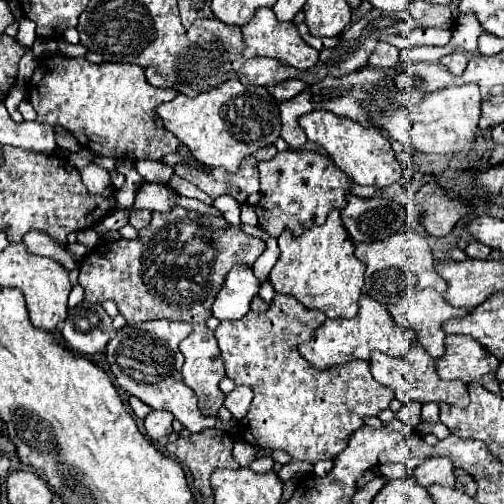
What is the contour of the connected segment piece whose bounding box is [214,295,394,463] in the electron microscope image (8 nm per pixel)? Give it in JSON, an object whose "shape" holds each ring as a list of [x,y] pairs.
{"shape":[[[276,295],[274,305],[264,313],[248,311],[246,317],[238,321],[220,321],[218,329],[214,331],[218,347],[224,357],[226,377],[230,377],[236,385],[248,385],[254,391],[254,399],[246,417],[238,423],[240,435],[246,443],[258,445],[262,449],[282,449],[296,461],[318,463],[322,459],[336,457],[350,439],[350,433],[362,427],[364,415],[378,415],[382,409],[388,409],[394,393],[384,385],[378,385],[370,377],[368,361],[350,361],[346,365],[330,367],[320,371],[310,367],[302,355],[298,353],[298,343],[310,341],[314,331],[326,321],[326,315],[316,309],[306,309],[294,297]]]}

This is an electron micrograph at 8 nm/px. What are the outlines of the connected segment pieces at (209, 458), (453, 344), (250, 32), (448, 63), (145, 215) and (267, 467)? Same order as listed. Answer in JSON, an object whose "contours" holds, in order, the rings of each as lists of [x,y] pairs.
{"contours":[[[[204,429],[188,437],[180,437],[168,443],[170,455],[176,455],[184,463],[194,479],[194,487],[202,499],[210,497],[210,475],[214,469],[236,469],[240,467],[232,457],[232,437],[220,429]]],[[[448,335],[446,353],[436,359],[436,373],[444,381],[458,379],[466,385],[476,381],[488,391],[500,393],[500,383],[496,381],[498,365],[500,361],[470,335]]],[[[262,7],[254,13],[254,17],[242,27],[244,37],[244,51],[242,55],[246,59],[250,57],[274,57],[282,65],[296,67],[296,69],[310,69],[314,63],[318,63],[318,51],[312,49],[298,33],[298,29],[292,23],[282,23],[276,19],[274,11],[268,7]]],[[[456,51],[456,53],[452,53],[452,55],[442,57],[442,59],[440,59],[440,63],[442,63],[444,67],[448,67],[448,71],[450,71],[450,73],[460,75],[460,73],[466,69],[466,65],[468,65],[468,55],[466,55],[466,53]]],[[[147,209],[131,210],[129,215],[129,224],[137,230],[146,227],[150,222],[152,212]]],[[[260,457],[260,459],[254,459],[252,463],[248,463],[248,469],[254,473],[266,473],[266,471],[272,471],[272,465],[274,465],[272,457]]]]}

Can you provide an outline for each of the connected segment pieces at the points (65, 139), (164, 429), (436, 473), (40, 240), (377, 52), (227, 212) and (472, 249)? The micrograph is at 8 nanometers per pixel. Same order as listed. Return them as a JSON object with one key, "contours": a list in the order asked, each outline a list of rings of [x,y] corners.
{"contours":[[[[56,127],[56,141],[58,141],[58,147],[68,149],[70,153],[80,151],[80,145],[78,145],[76,137],[72,133],[68,133],[68,131],[64,131],[62,127]]],[[[152,411],[144,419],[146,435],[154,441],[160,441],[162,437],[168,437],[172,433],[172,421],[174,421],[174,417],[170,417],[168,411]]],[[[430,457],[424,463],[420,463],[416,469],[412,469],[410,475],[422,487],[430,487],[434,483],[438,483],[438,485],[454,485],[456,483],[454,465],[446,457]]],[[[34,229],[34,231],[26,233],[24,243],[26,243],[30,253],[42,255],[42,257],[50,257],[50,259],[58,261],[60,265],[64,265],[68,271],[78,267],[78,259],[68,251],[68,247],[54,243],[54,239],[48,233],[42,233],[42,231]]],[[[378,43],[376,49],[374,49],[374,53],[370,55],[370,65],[386,69],[386,67],[396,65],[398,59],[400,59],[400,51],[396,47],[392,47],[388,43]]],[[[223,195],[214,200],[214,206],[230,224],[240,227],[240,205],[234,198]]],[[[474,241],[474,243],[470,243],[468,245],[468,249],[466,249],[466,255],[468,257],[472,257],[472,259],[486,259],[488,255],[490,255],[490,247],[486,247],[486,245],[482,245],[482,243],[478,243],[478,241]]]]}

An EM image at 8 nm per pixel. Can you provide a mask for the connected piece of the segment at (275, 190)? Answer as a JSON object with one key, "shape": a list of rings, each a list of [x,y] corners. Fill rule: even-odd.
{"shape":[[[282,151],[270,161],[260,161],[258,171],[262,197],[256,205],[256,215],[260,227],[272,237],[280,237],[282,231],[290,231],[294,237],[300,237],[306,229],[322,225],[328,211],[342,209],[346,205],[346,193],[352,187],[348,175],[342,173],[330,157],[312,151]]]}

